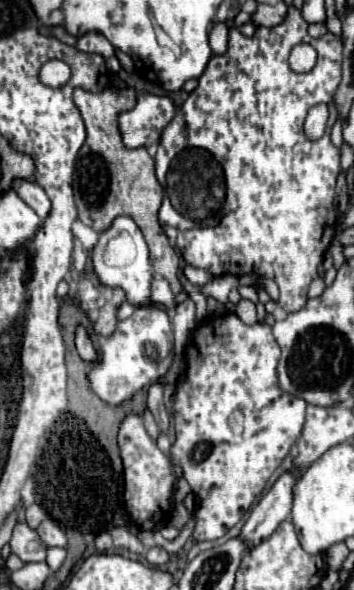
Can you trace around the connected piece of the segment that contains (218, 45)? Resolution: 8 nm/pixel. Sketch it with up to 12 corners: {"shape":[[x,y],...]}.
{"shape":[[212,24],[208,42],[214,54],[226,50],[228,28]]}

